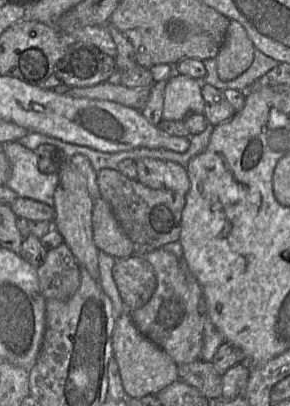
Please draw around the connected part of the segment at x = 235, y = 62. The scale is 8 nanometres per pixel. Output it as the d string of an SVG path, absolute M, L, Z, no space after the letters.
M230 20L216 59L220 79L228 81L244 73L254 60L255 46L245 28Z

